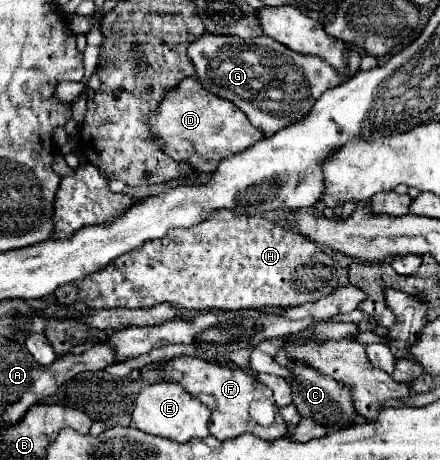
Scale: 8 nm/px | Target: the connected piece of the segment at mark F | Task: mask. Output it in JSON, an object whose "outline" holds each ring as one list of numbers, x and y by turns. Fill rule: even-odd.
{"outline":[[175,357,169,359,163,367,161,367,161,379,163,381,175,381,177,385,181,385,185,391,189,391,193,397,201,399,201,403,205,403,211,409,211,423,209,423,209,431,213,437,217,437,219,441,225,439,233,439,239,437,241,433,253,433,265,441,273,441,279,437,287,435,287,425,281,419,281,415,275,417,275,423,269,427,257,425,251,421,247,409,249,403,253,399,273,399,273,393,269,391,269,387,261,385,253,373,247,373,243,369,229,369,223,365,217,365,213,361,203,361,199,357]]}

